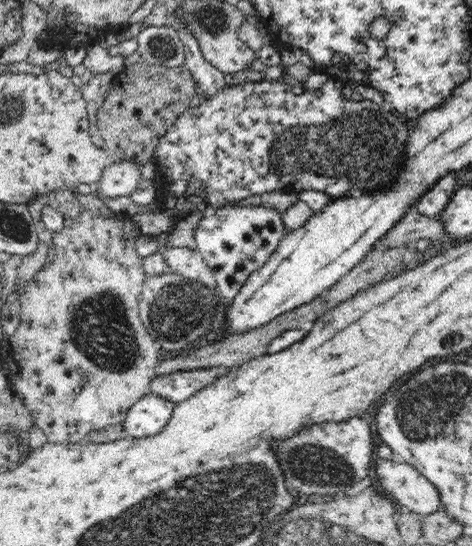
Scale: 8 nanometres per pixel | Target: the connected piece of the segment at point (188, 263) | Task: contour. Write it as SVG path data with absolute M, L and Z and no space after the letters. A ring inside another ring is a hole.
M162 248L160 251L166 258L170 273L184 275L186 279L198 281L206 286L216 283L213 272L197 248Z

